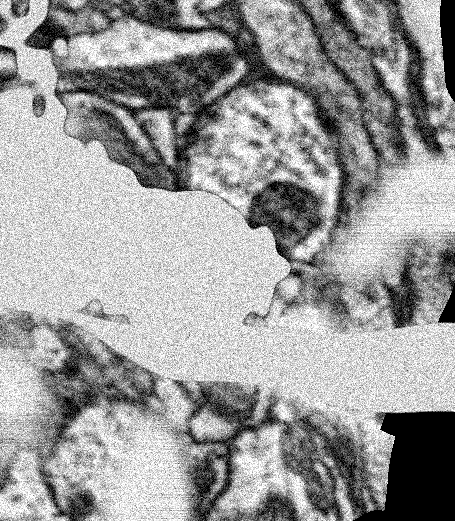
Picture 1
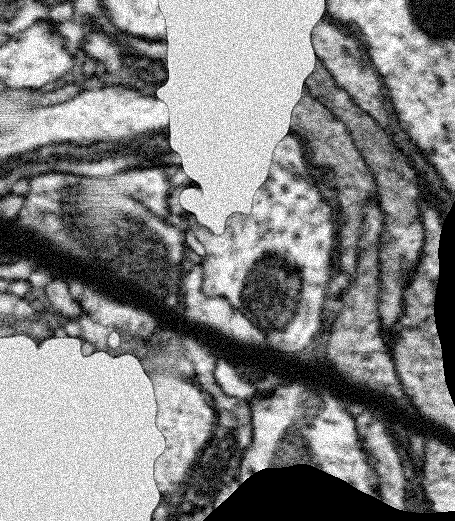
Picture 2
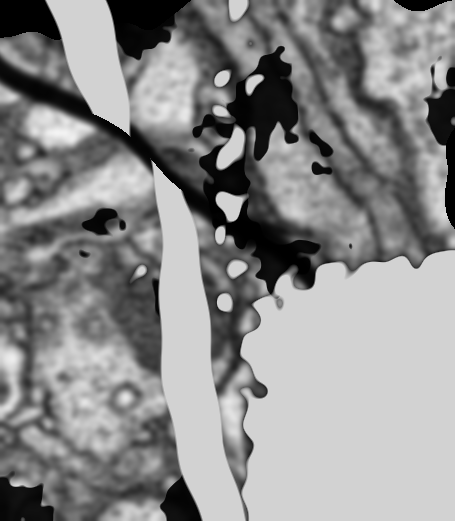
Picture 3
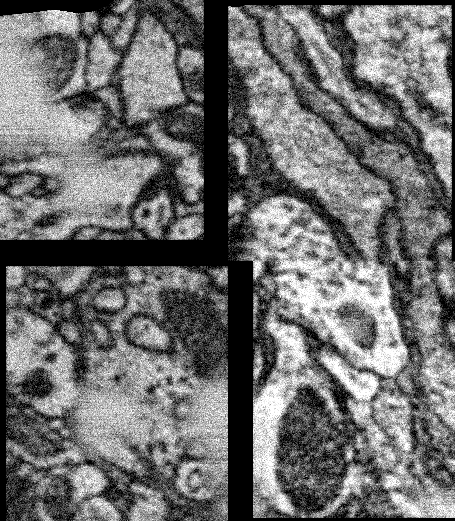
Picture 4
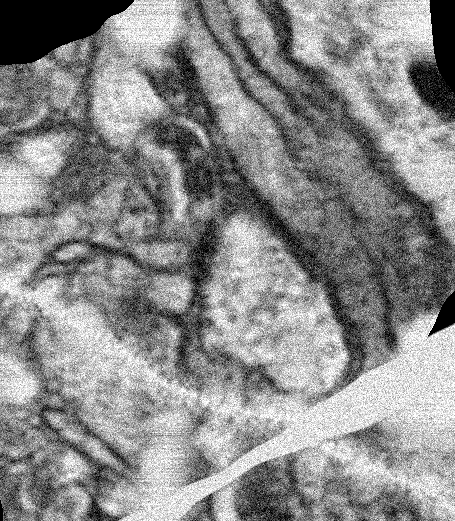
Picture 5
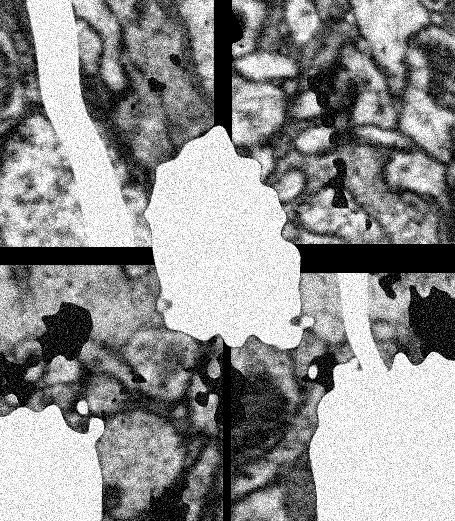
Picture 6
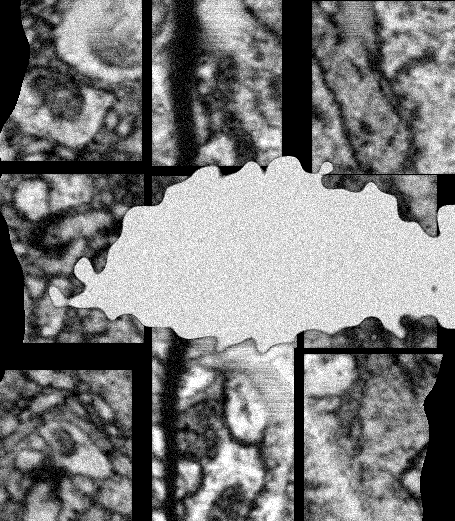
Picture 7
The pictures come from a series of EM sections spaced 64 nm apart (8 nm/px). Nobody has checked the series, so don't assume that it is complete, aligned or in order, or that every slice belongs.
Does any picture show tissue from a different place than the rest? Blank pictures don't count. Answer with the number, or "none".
none

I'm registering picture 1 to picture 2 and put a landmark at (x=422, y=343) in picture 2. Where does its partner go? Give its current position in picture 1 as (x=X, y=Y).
(x=418, y=281)

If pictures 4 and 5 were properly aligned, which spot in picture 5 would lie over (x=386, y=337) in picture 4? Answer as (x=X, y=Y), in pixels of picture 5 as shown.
(x=325, y=347)

